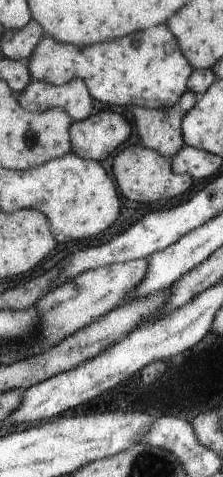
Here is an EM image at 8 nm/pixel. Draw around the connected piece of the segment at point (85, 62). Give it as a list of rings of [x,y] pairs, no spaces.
[[[155,26],[145,32],[135,32],[131,36],[123,36],[119,40],[103,42],[103,44],[79,47],[56,41],[54,37],[44,36],[33,49],[31,56],[25,60],[33,81],[43,81],[52,85],[62,85],[73,79],[83,79],[95,100],[109,106],[140,106],[150,109],[162,109],[175,106],[183,94],[189,90],[189,78],[194,67],[179,50],[175,36],[167,26]]]

